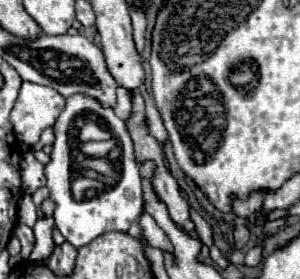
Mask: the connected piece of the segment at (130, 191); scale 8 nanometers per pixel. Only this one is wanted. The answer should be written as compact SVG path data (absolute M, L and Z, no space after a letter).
M73 94L71 98L65 98L65 106L59 114L59 118L53 124L55 130L55 142L53 150L49 154L49 162L45 164L45 178L47 178L47 190L49 198L55 202L55 226L59 232L65 236L67 242L71 242L75 248L81 248L95 240L97 236L119 230L127 232L129 226L139 218L143 212L143 198L141 198L141 176L139 176L139 166L135 162L133 150L125 148L119 158L119 178L107 178L103 174L91 172L91 182L71 182L71 150L69 150L69 130L75 126L75 118L81 116L85 110L101 116L111 130L113 138L131 138L125 122L115 116L113 108L109 106L99 106L95 98L87 98L85 94Z

